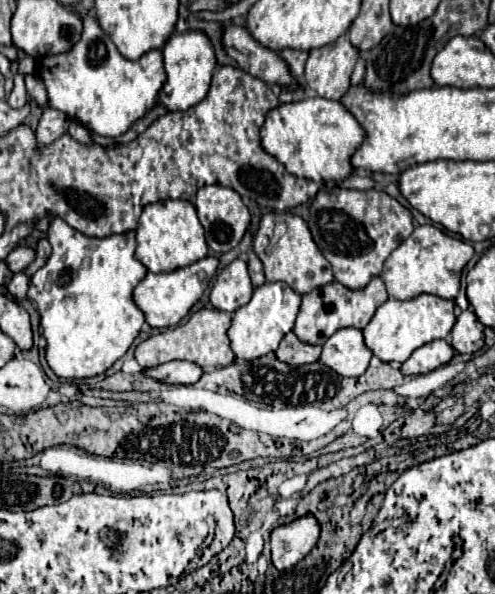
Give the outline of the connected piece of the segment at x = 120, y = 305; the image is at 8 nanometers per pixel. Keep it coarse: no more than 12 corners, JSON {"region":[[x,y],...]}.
{"region":[[61,218],[29,280],[61,378],[129,350],[147,274],[135,232],[89,238]]}

